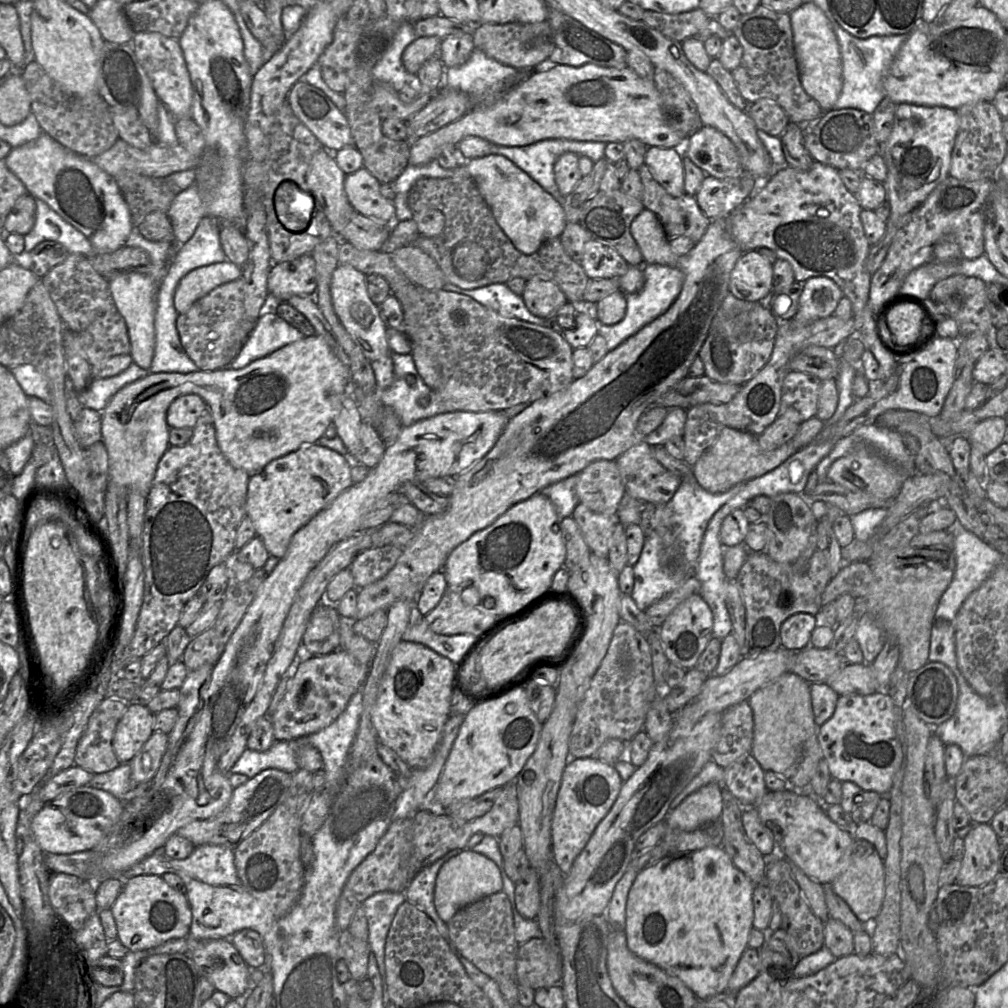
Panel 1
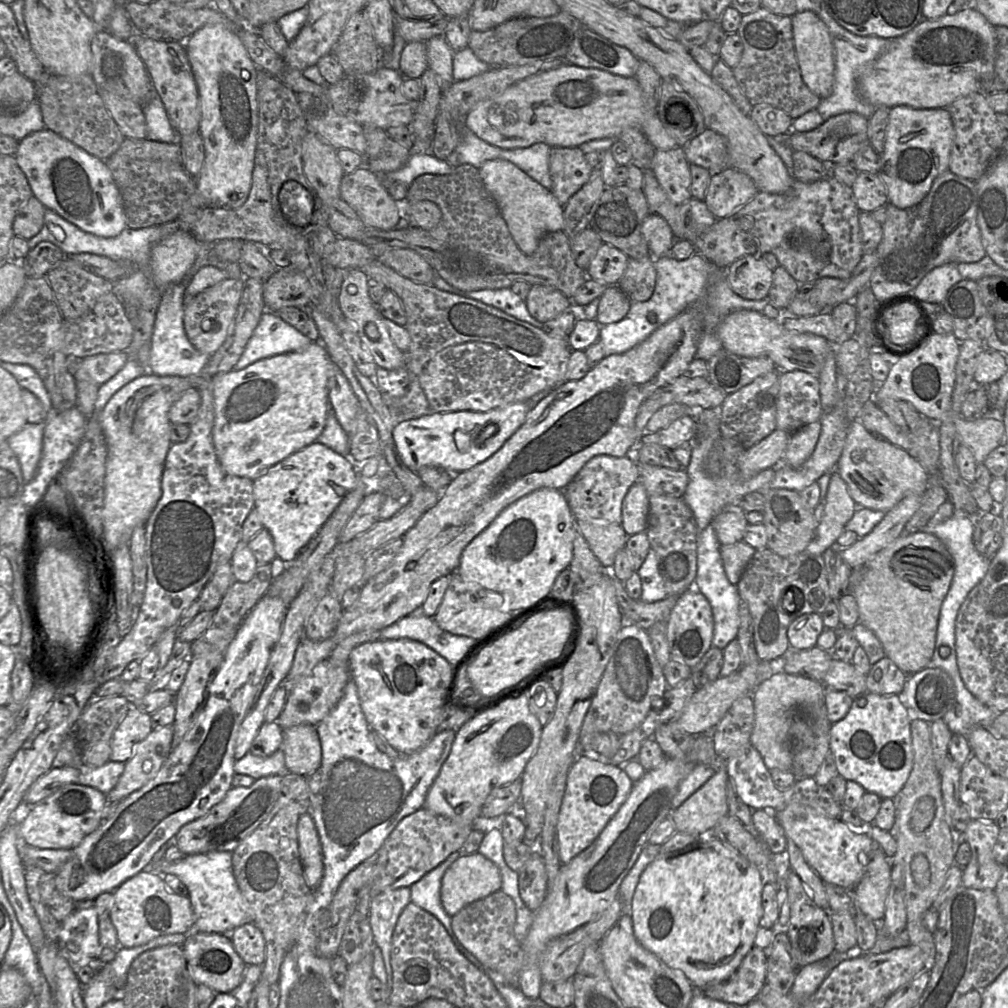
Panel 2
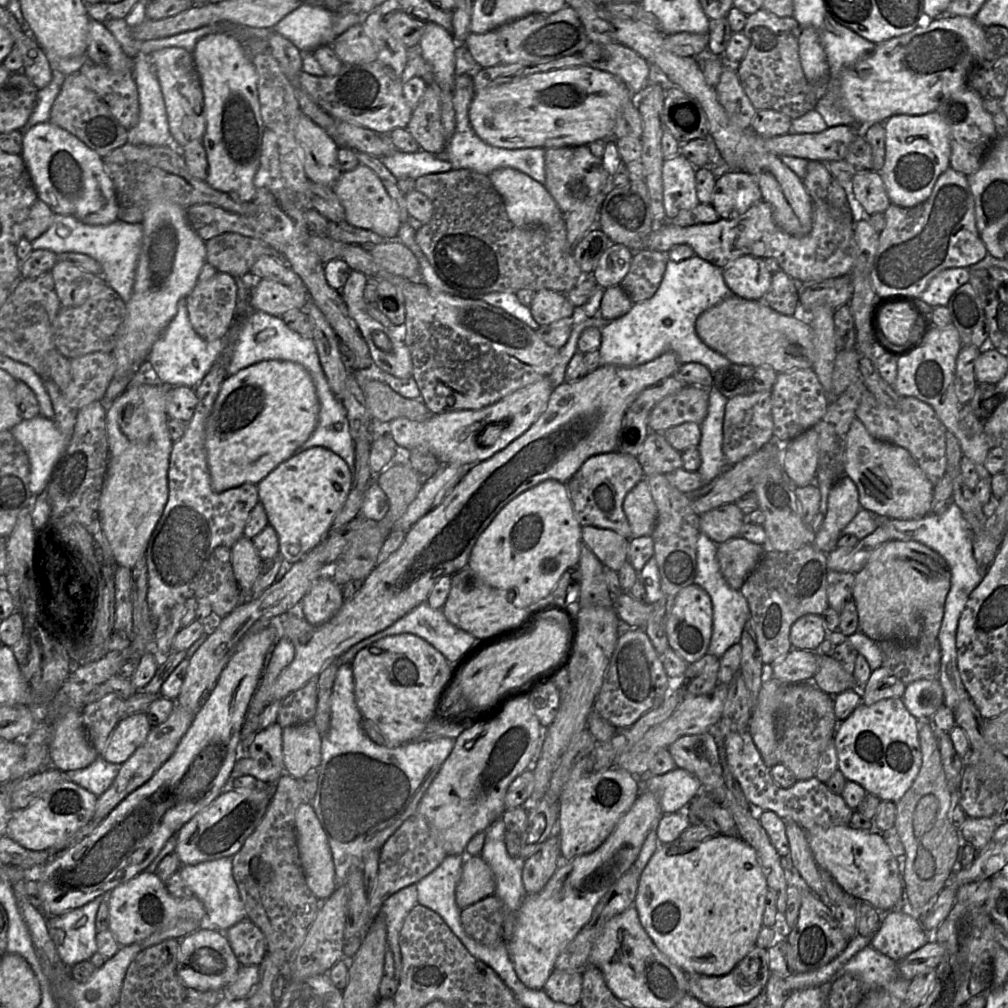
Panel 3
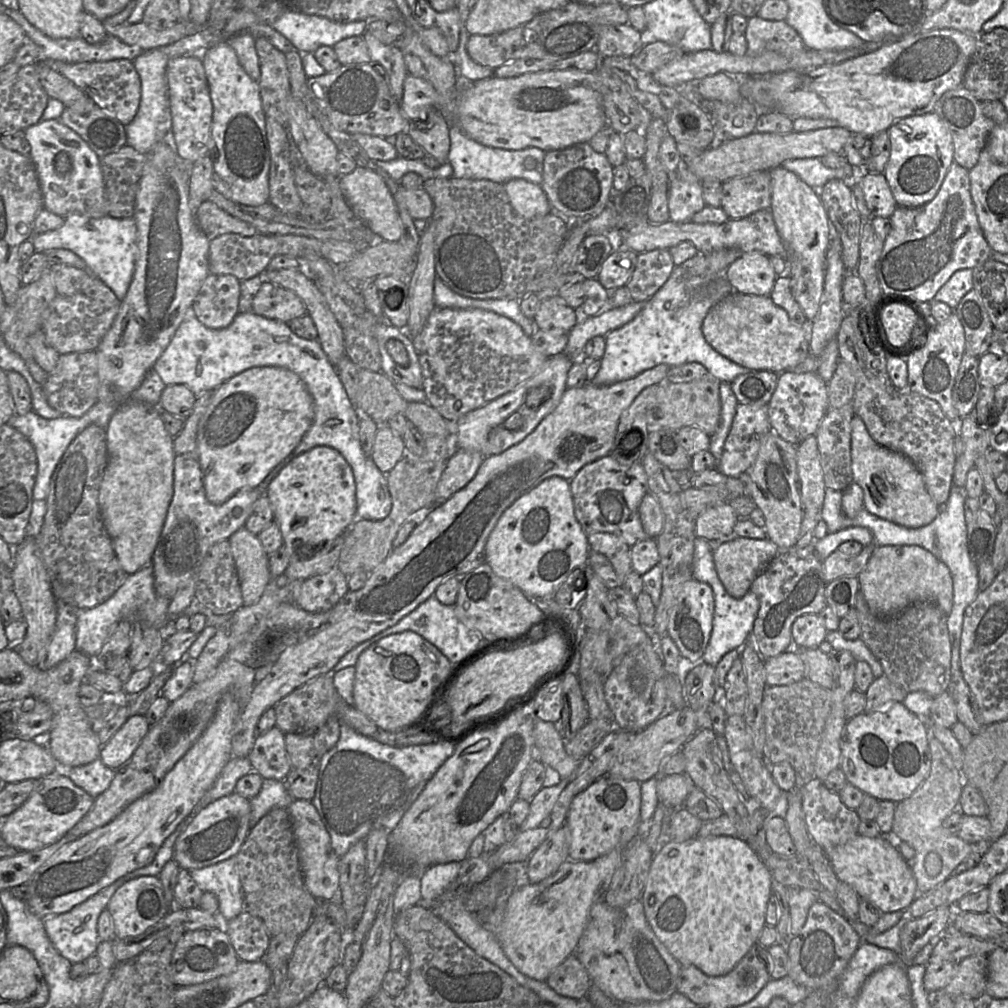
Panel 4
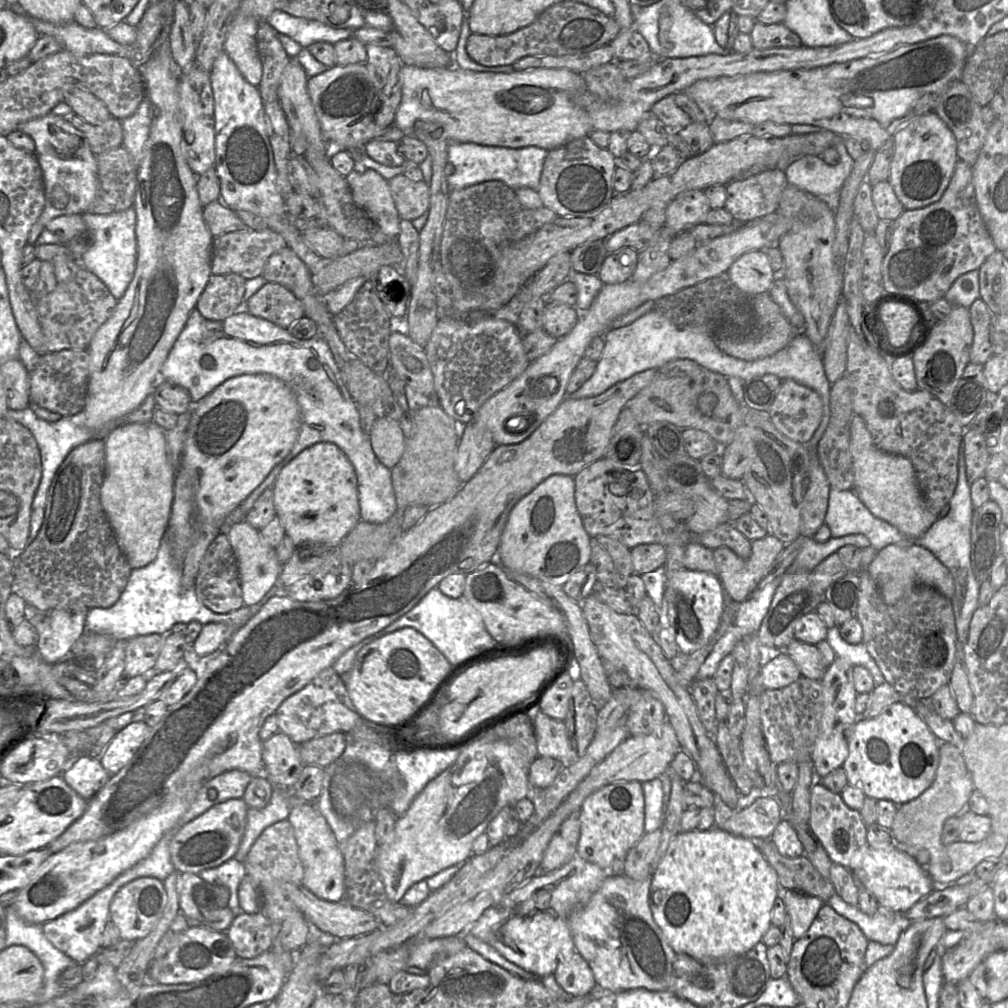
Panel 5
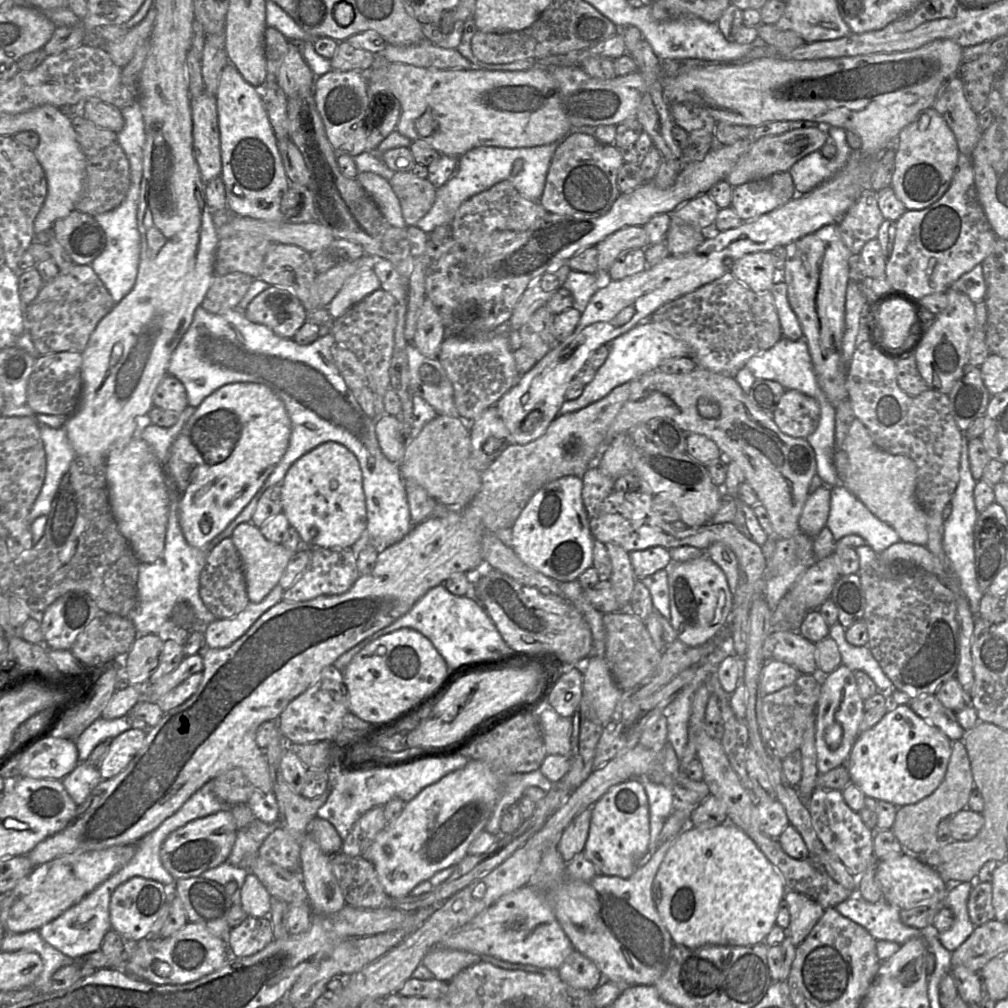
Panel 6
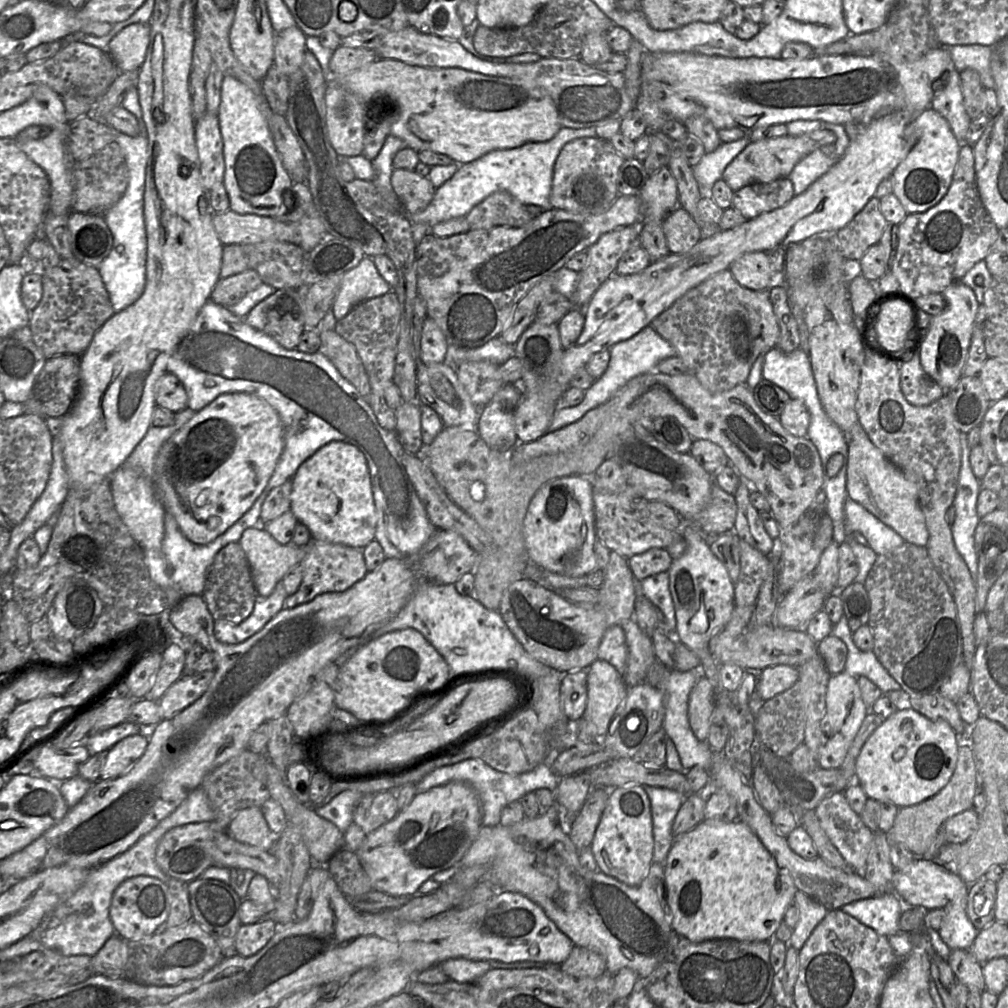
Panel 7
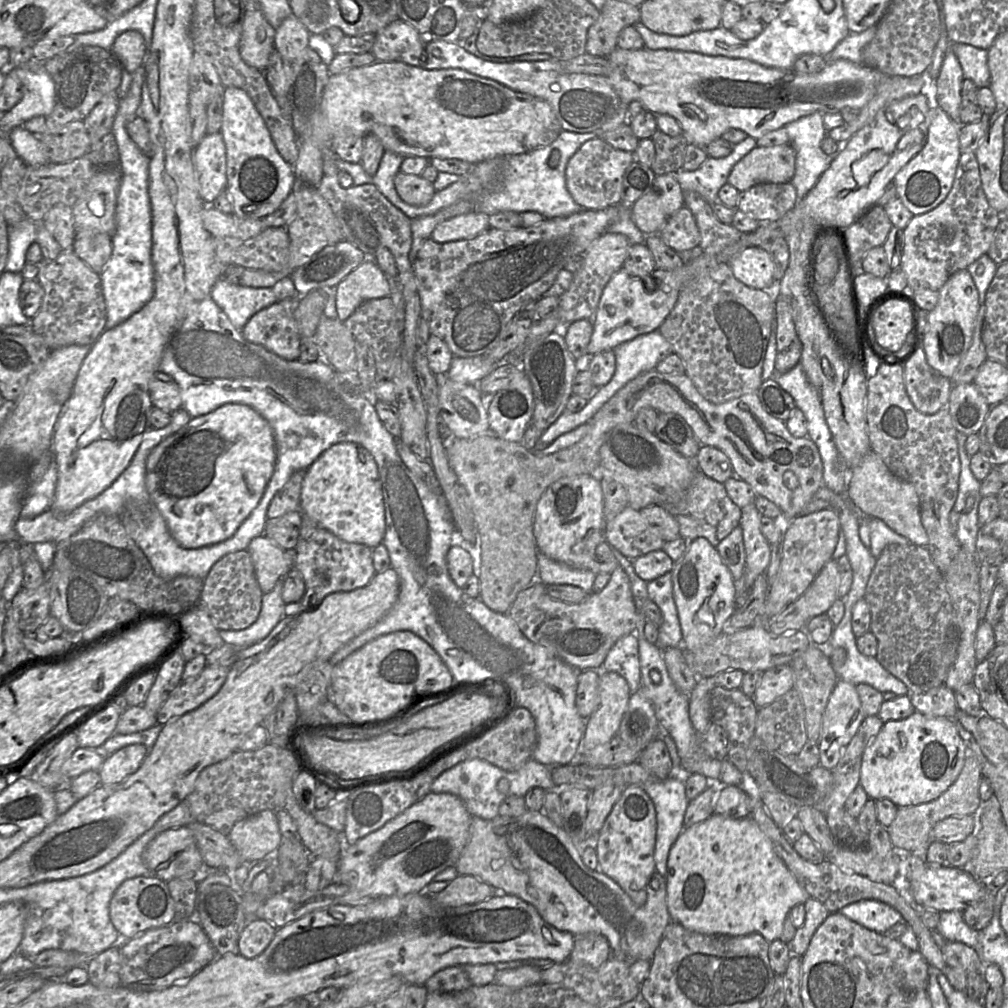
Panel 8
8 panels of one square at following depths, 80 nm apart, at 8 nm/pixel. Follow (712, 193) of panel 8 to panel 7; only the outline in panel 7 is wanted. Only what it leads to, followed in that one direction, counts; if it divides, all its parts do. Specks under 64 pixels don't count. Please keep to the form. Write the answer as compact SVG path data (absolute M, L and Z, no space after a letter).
M749 136L730 143L722 143L714 152L706 153L693 167L699 187L708 193L715 182L722 178L726 167L751 142Z

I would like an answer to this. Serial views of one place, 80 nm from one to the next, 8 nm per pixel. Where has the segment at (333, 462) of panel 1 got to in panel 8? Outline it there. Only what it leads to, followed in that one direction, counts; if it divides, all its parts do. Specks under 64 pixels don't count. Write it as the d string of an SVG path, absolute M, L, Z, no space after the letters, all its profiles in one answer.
M341 442L324 451L306 469L299 511L339 539L374 549L385 536L385 507L375 459L363 446Z

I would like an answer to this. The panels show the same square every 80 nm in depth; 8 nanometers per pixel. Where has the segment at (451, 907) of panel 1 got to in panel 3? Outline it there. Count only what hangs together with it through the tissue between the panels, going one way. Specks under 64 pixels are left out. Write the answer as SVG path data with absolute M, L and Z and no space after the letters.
M480 855L467 856L462 863L460 880L455 890L455 900L460 909L465 909L487 896L493 895L496 881L490 866Z

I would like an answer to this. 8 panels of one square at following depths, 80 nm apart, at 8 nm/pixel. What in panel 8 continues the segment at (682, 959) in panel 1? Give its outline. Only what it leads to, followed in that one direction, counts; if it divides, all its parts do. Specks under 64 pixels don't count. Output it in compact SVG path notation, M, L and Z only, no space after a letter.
M713 814L701 823L684 828L670 849L665 879L671 921L706 935L760 934L770 943L780 940L790 910L810 898L751 817L730 819Z

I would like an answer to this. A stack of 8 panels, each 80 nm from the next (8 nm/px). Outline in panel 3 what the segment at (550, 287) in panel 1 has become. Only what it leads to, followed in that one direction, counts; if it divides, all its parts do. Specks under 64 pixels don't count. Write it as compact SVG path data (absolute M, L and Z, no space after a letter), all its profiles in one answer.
M547 289L534 292L529 309L532 318L540 326L577 316L577 309L565 294Z

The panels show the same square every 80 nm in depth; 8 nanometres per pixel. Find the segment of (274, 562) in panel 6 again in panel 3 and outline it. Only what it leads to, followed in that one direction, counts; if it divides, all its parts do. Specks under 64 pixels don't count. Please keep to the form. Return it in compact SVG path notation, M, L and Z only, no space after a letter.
M242 536L231 548L235 578L243 592L249 591L256 581L262 566L253 540Z

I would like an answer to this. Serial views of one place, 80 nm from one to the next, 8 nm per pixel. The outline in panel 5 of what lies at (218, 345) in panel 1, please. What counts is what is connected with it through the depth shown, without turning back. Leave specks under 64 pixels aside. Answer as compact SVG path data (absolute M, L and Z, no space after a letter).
M211 274L195 309L207 320L222 321L243 301L245 284L246 279L238 274Z

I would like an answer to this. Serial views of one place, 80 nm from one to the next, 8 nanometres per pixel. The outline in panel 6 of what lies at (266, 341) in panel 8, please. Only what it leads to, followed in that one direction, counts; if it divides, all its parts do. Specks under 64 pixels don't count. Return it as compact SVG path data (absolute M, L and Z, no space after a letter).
M270 286L258 294L246 308L245 316L286 339L293 339L307 321L307 312L299 298L290 289L280 286Z

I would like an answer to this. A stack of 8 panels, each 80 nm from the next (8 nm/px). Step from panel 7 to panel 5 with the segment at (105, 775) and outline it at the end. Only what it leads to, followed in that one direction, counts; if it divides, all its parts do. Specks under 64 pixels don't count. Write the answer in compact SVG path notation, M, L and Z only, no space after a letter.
M145 721L133 722L117 731L100 757L103 768L114 775L134 756L150 732Z

